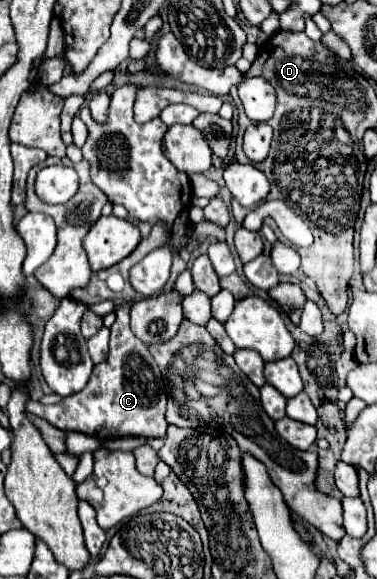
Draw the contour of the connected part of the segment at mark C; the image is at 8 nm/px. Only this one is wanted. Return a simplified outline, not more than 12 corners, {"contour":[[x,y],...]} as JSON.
{"contour":[[117,309],[109,355],[57,405],[27,411],[97,439],[165,437],[167,393]]}

